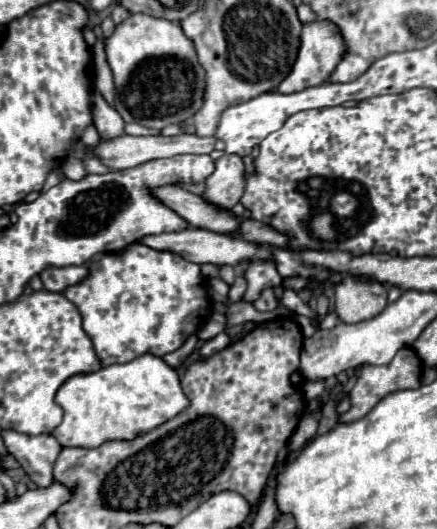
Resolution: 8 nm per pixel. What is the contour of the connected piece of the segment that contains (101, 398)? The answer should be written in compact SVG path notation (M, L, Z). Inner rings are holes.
M143 354L127 364L113 364L89 374L71 376L55 394L55 402L63 408L63 422L51 432L61 446L87 446L95 448L107 440L131 440L135 436L147 434L163 422L175 418L189 406L189 398L183 394L177 372L159 356Z

